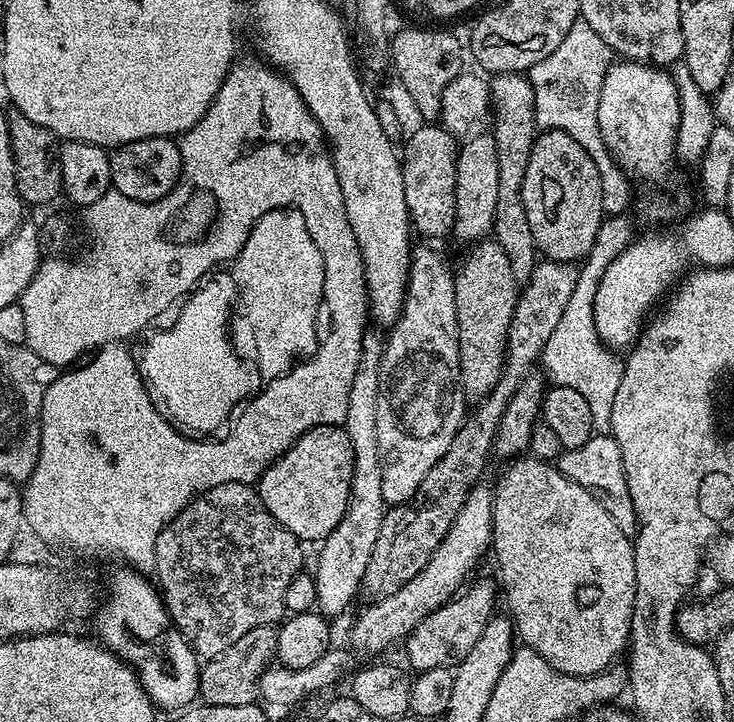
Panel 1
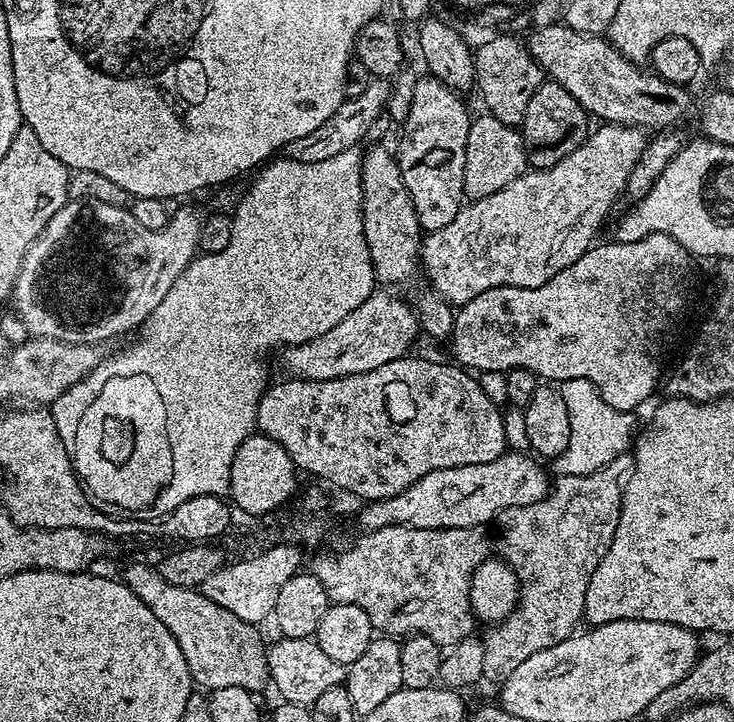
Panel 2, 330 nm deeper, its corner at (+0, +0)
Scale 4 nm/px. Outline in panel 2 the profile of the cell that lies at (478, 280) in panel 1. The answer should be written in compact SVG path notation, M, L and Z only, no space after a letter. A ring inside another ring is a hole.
M487 114L473 119L468 125L466 142L466 166L464 167L464 195L468 198L489 196L514 182L522 173L529 171L528 151L524 148L524 137L513 125L498 122L498 118Z

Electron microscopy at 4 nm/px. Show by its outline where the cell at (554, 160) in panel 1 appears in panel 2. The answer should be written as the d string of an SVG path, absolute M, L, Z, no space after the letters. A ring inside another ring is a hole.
M545 79L538 86L534 98L530 98L530 106L526 106L522 135L524 137L524 148L528 151L528 163L533 169L552 168L562 158L566 158L578 146L583 144L590 135L588 128L589 113L585 112L583 106L558 82Z

